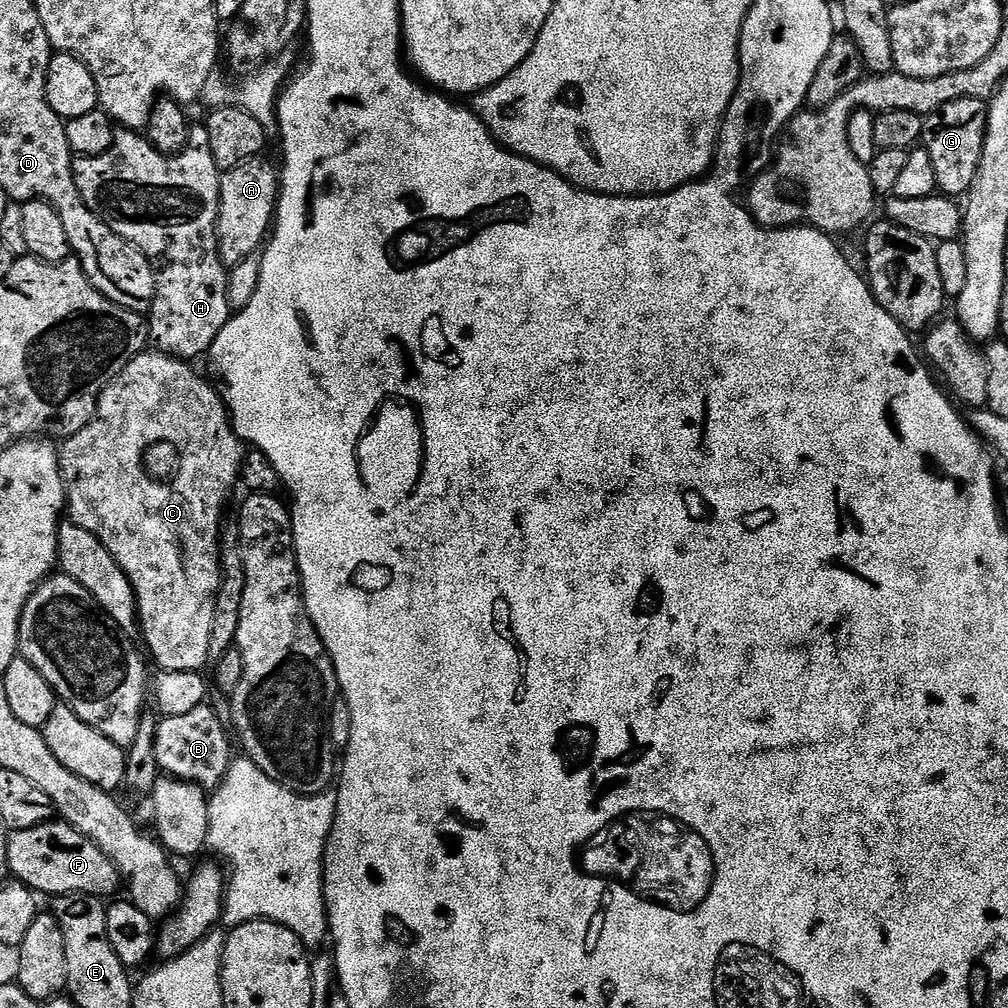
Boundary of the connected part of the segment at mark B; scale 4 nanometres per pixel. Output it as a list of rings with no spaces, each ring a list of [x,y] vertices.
[[[211,706],[189,710],[187,714],[165,716],[165,720],[161,719],[156,726],[154,754],[161,773],[165,777],[173,776],[176,780],[161,778],[152,787],[150,799],[152,824],[156,827],[154,836],[165,852],[173,857],[196,856],[200,851],[205,851],[208,842],[209,793],[200,788],[217,788],[224,781],[226,770],[232,765],[234,753],[228,741],[229,729]]]

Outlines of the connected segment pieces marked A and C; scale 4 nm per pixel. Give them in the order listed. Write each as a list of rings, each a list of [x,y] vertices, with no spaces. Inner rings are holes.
[[[263,155],[255,156],[220,174],[220,209],[216,219],[216,249],[220,251],[220,260],[225,266],[237,264],[257,255],[274,223],[276,198],[280,195],[280,177],[277,165],[274,166],[264,159]]]
[[[145,350],[140,353],[139,356],[134,357],[129,364],[124,367],[122,370],[122,374],[118,374],[116,377],[112,379],[108,385],[104,388],[104,393],[100,396],[100,400],[96,404],[96,414],[93,416],[92,421],[87,424],[82,430],[78,430],[78,434],[74,434],[73,436],[67,437],[59,445],[58,451],[60,453],[60,472],[64,475],[64,494],[66,497],[66,512],[70,517],[71,523],[77,524],[78,526],[82,526],[82,530],[90,530],[90,534],[94,534],[100,539],[102,542],[102,546],[106,546],[106,550],[110,550],[110,554],[114,554],[114,558],[118,562],[118,566],[122,566],[124,564],[154,564],[154,568],[166,568],[166,562],[170,560],[170,558],[176,558],[176,556],[186,556],[186,572],[198,572],[198,576],[194,576],[194,574],[186,574],[186,576],[180,576],[178,580],[176,580],[176,584],[180,584],[180,590],[178,592],[174,592],[174,588],[170,588],[172,584],[170,584],[170,580],[166,580],[166,570],[152,570],[154,574],[156,574],[156,594],[152,594],[152,596],[142,596],[142,602],[138,602],[138,610],[140,611],[140,636],[142,637],[142,641],[144,640],[143,647],[146,649],[148,647],[147,655],[150,657],[152,655],[152,660],[157,664],[158,667],[161,668],[161,673],[167,674],[169,672],[199,672],[203,669],[205,665],[209,663],[208,659],[208,651],[210,650],[210,626],[214,622],[214,602],[216,601],[216,595],[218,594],[218,586],[220,585],[220,534],[222,531],[222,521],[225,519],[224,516],[224,499],[227,498],[228,495],[232,492],[232,487],[237,487],[238,481],[240,479],[240,468],[244,464],[244,457],[246,455],[246,445],[243,440],[237,436],[236,431],[232,428],[232,422],[228,419],[228,408],[224,404],[223,398],[220,396],[219,391],[215,387],[212,388],[207,384],[206,381],[203,380],[202,377],[199,376],[198,373],[195,372],[193,365],[191,363],[177,360],[175,356],[165,356],[163,352],[157,352],[155,350]],[[157,460],[160,465],[157,466],[156,472],[160,475],[160,480],[156,477],[156,472],[152,469],[152,463]]]

